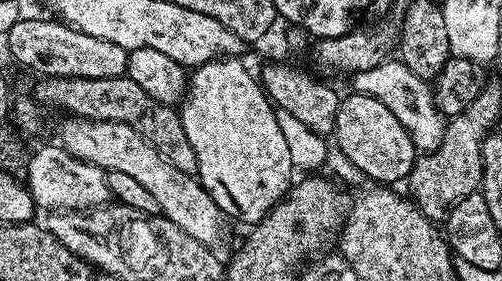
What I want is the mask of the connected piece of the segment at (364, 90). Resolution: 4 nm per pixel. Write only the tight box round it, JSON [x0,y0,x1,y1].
[351,61,446,152]

